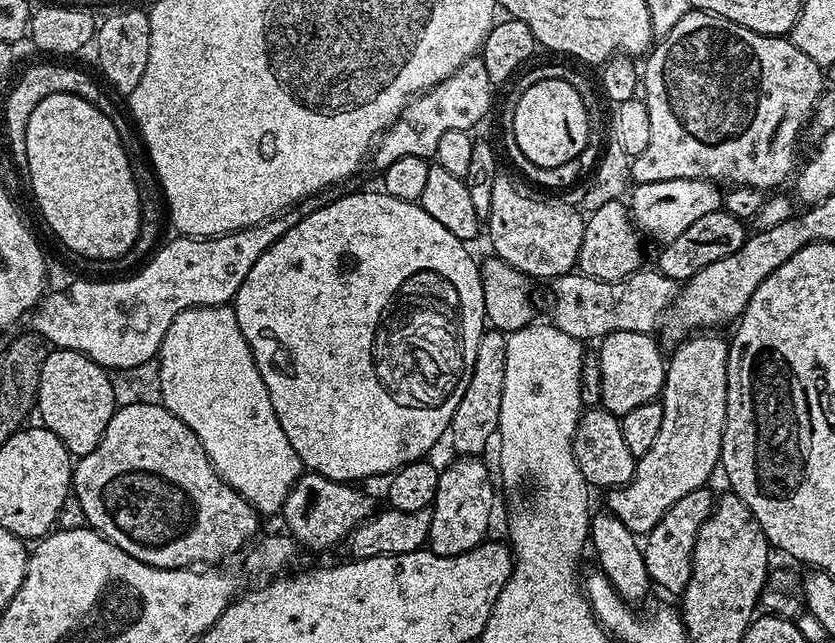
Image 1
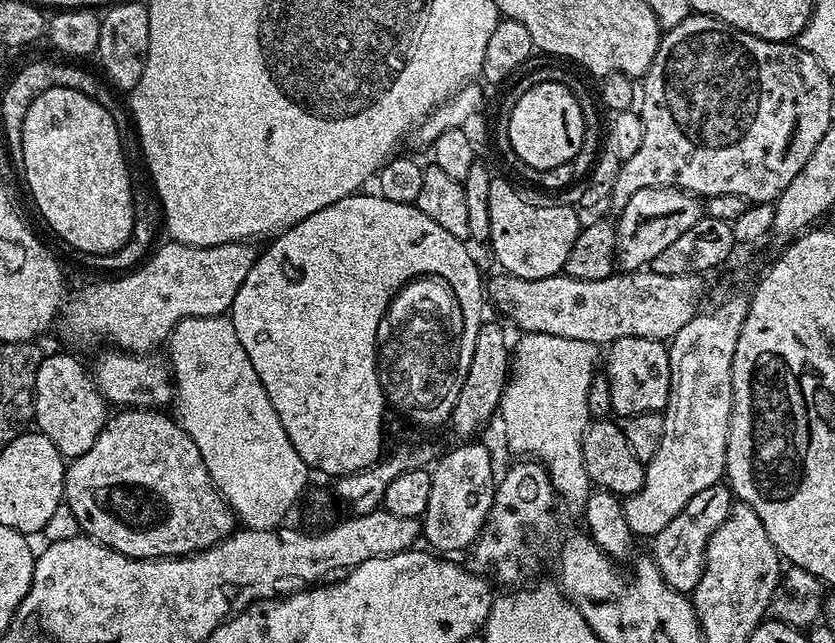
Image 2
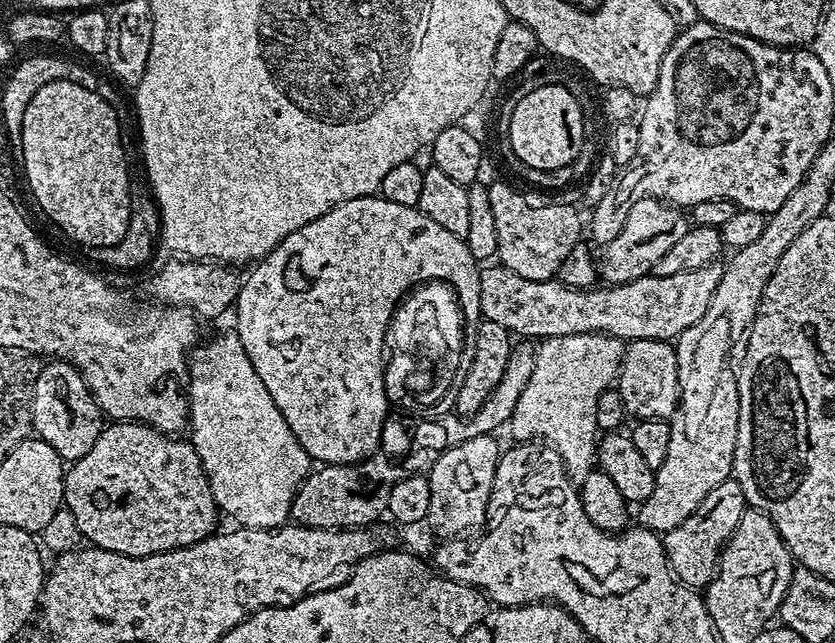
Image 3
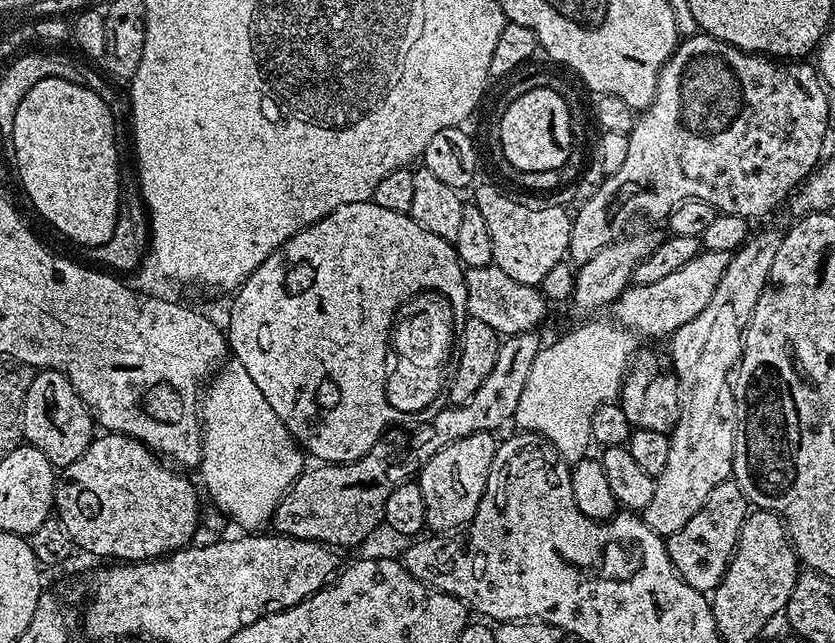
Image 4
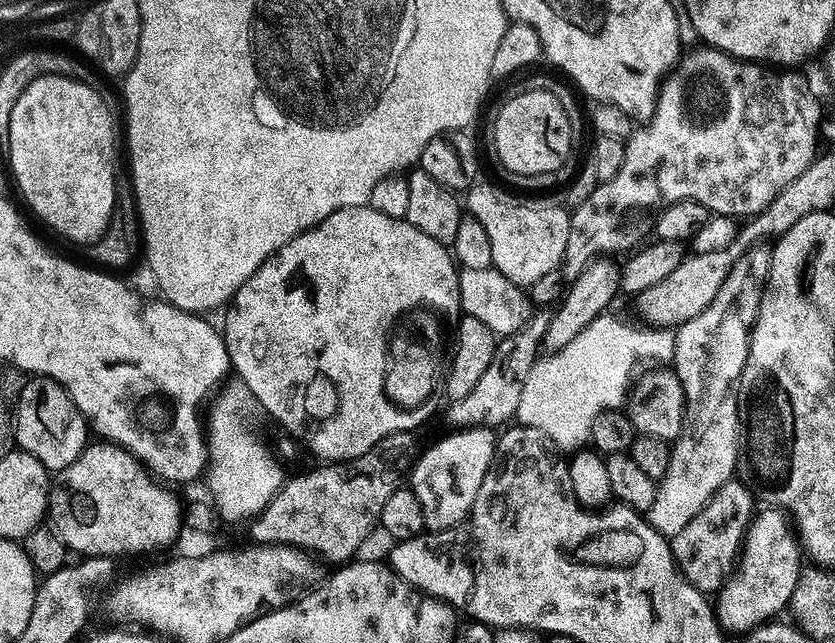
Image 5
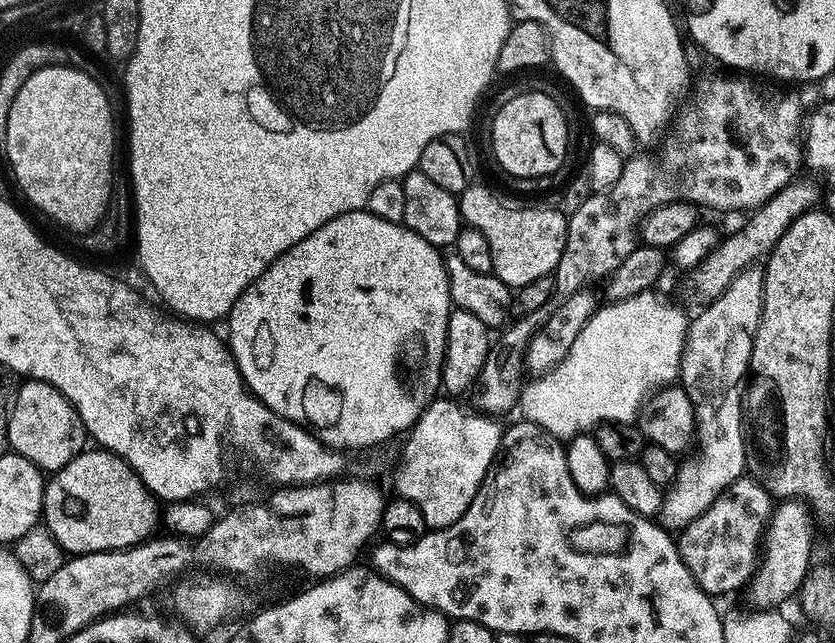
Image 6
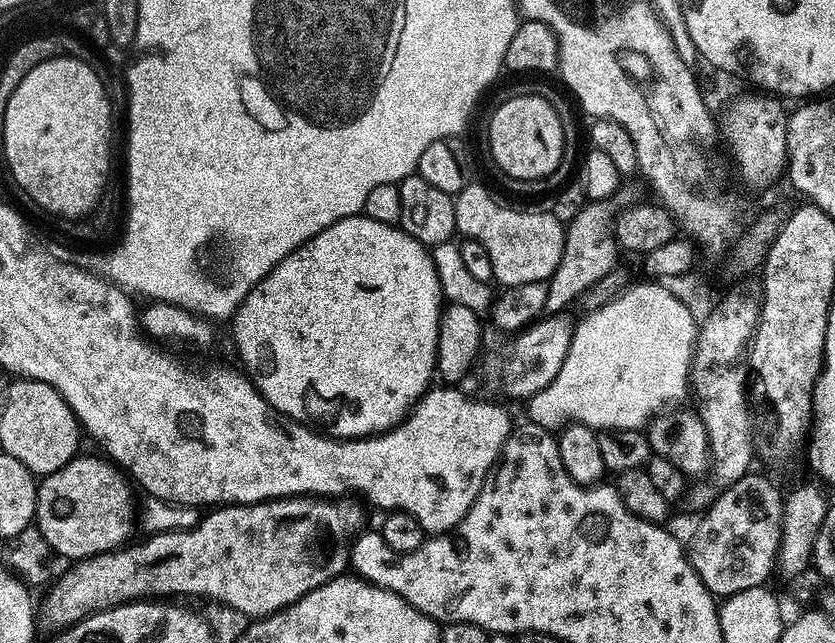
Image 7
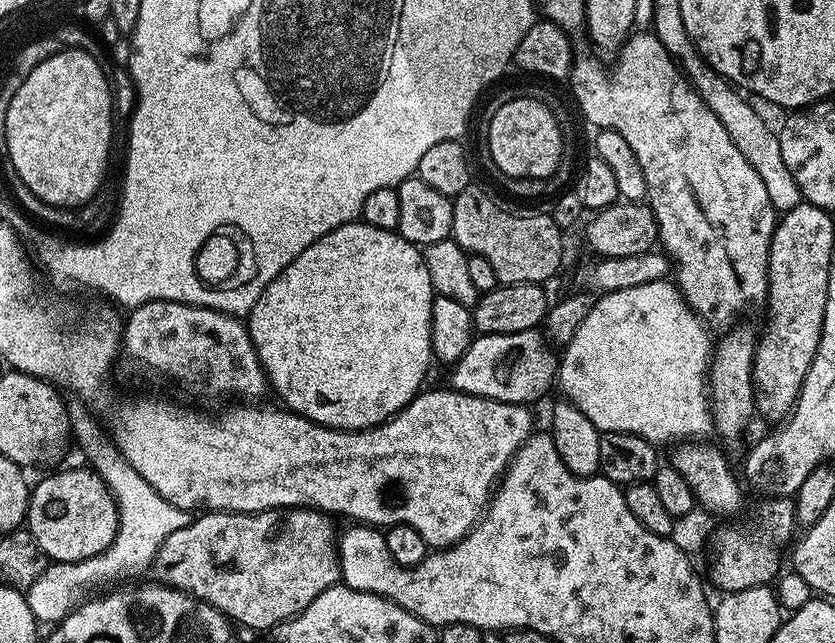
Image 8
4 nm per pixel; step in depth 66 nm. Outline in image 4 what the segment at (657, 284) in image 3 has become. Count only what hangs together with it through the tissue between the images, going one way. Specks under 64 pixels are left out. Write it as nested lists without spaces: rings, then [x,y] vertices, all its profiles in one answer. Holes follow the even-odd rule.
[[[702,250],[693,260],[686,262],[682,270],[674,270],[674,274],[658,282],[632,284],[611,305],[610,312],[616,315],[613,316],[615,323],[640,338],[671,337],[673,332],[686,326],[686,322],[698,318],[698,314],[706,310],[710,298],[714,298],[714,290],[718,290],[718,282],[722,282],[722,274],[726,274],[729,259],[729,253]],[[495,262],[468,268],[464,273],[464,281],[468,316],[478,322],[486,322],[486,326],[490,326],[504,338],[536,330],[550,308],[549,301],[545,300],[539,287],[514,282],[514,278],[510,278],[510,274],[506,274],[506,270],[499,268]]]

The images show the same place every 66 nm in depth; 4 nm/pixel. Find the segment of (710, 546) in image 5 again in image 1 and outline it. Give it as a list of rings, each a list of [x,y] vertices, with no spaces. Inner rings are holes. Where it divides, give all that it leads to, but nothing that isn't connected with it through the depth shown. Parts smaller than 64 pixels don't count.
[[[705,486],[698,490],[690,490],[690,494],[685,494],[683,498],[678,498],[666,514],[643,537],[642,547],[644,550],[644,561],[648,577],[657,589],[665,588],[668,592],[683,594],[686,586],[690,582],[692,573],[692,555],[694,546],[698,538],[698,530],[706,522],[706,518],[712,513],[714,495],[712,496],[711,487]]]

